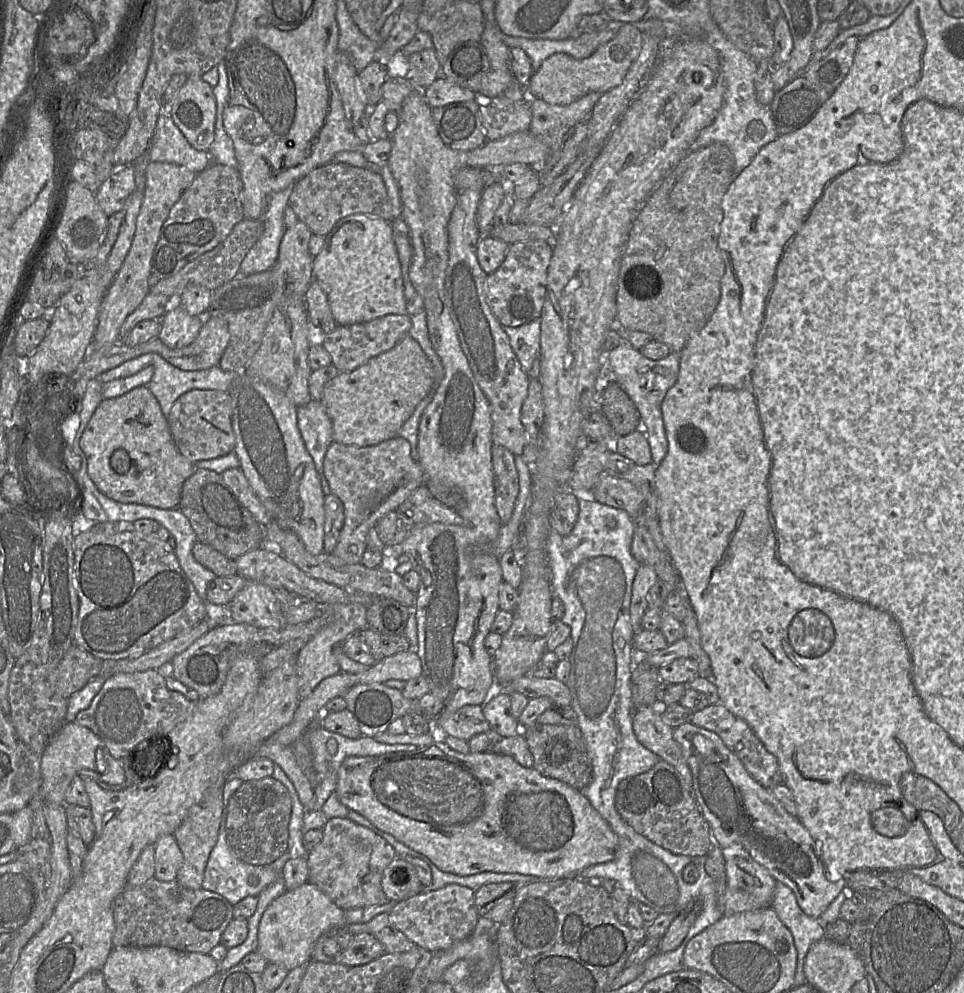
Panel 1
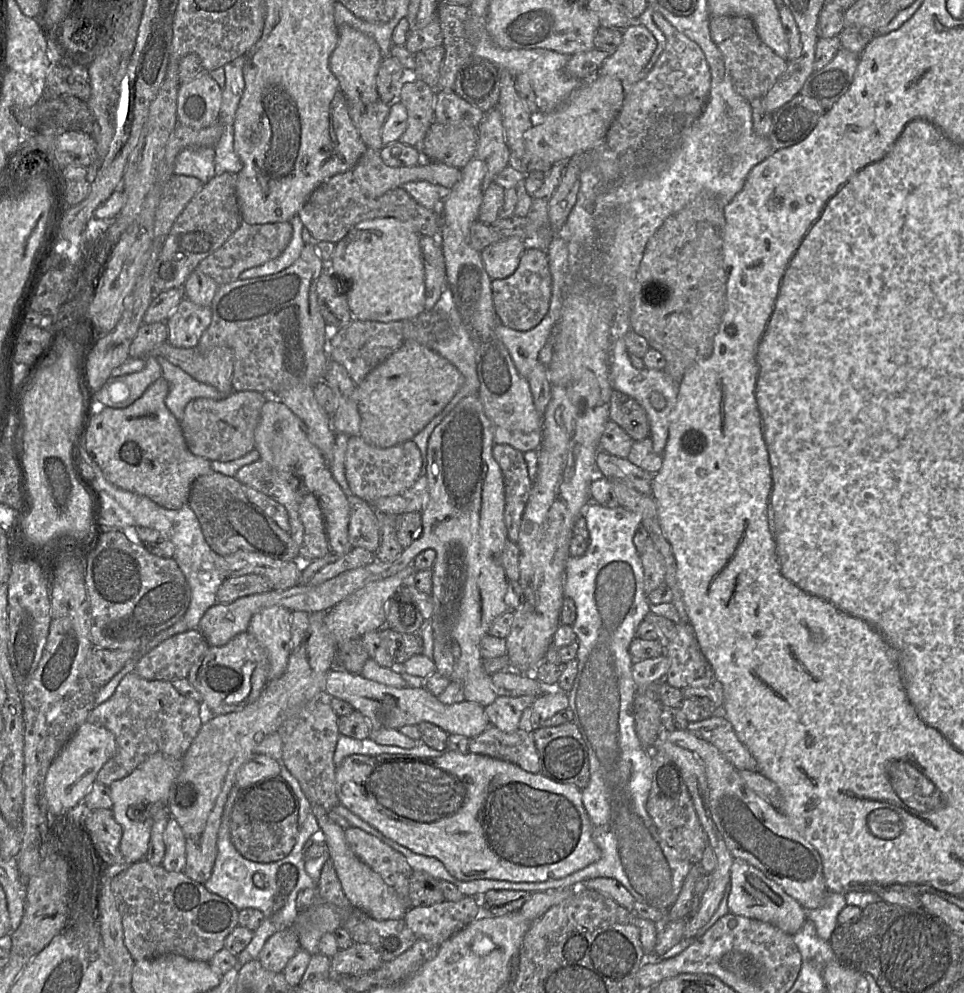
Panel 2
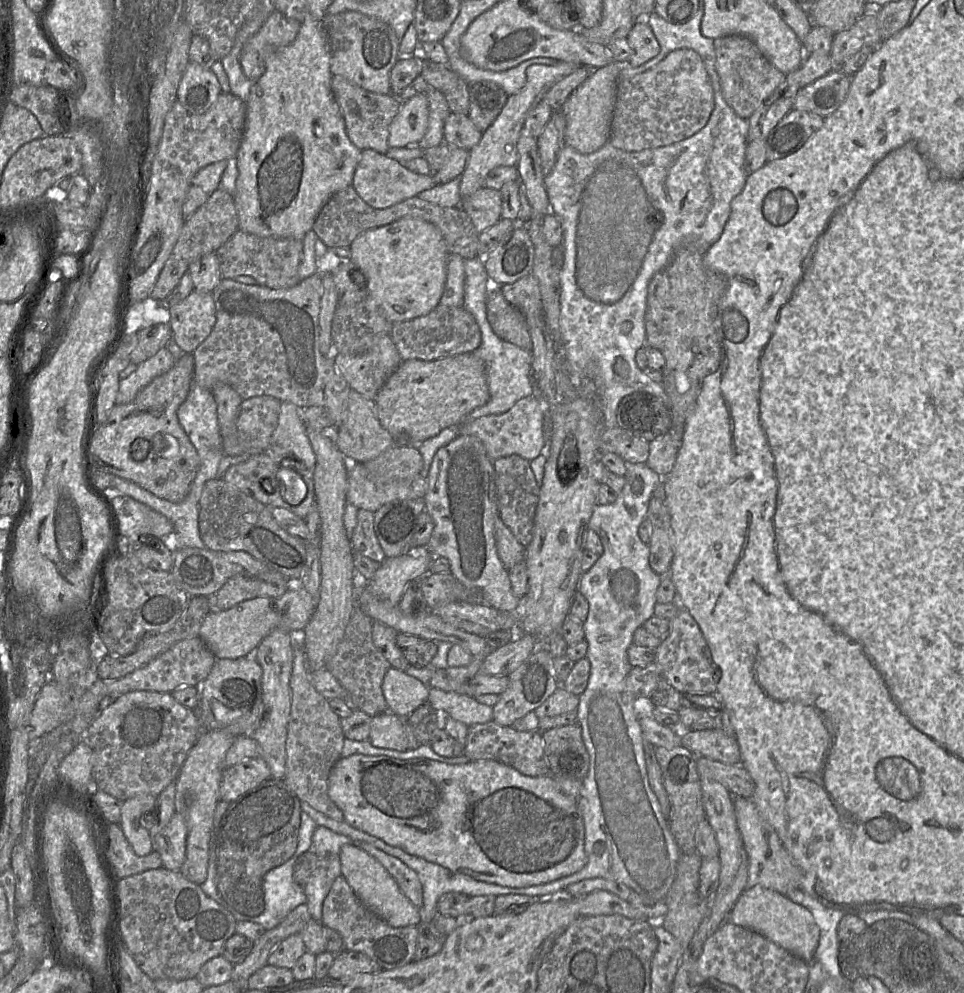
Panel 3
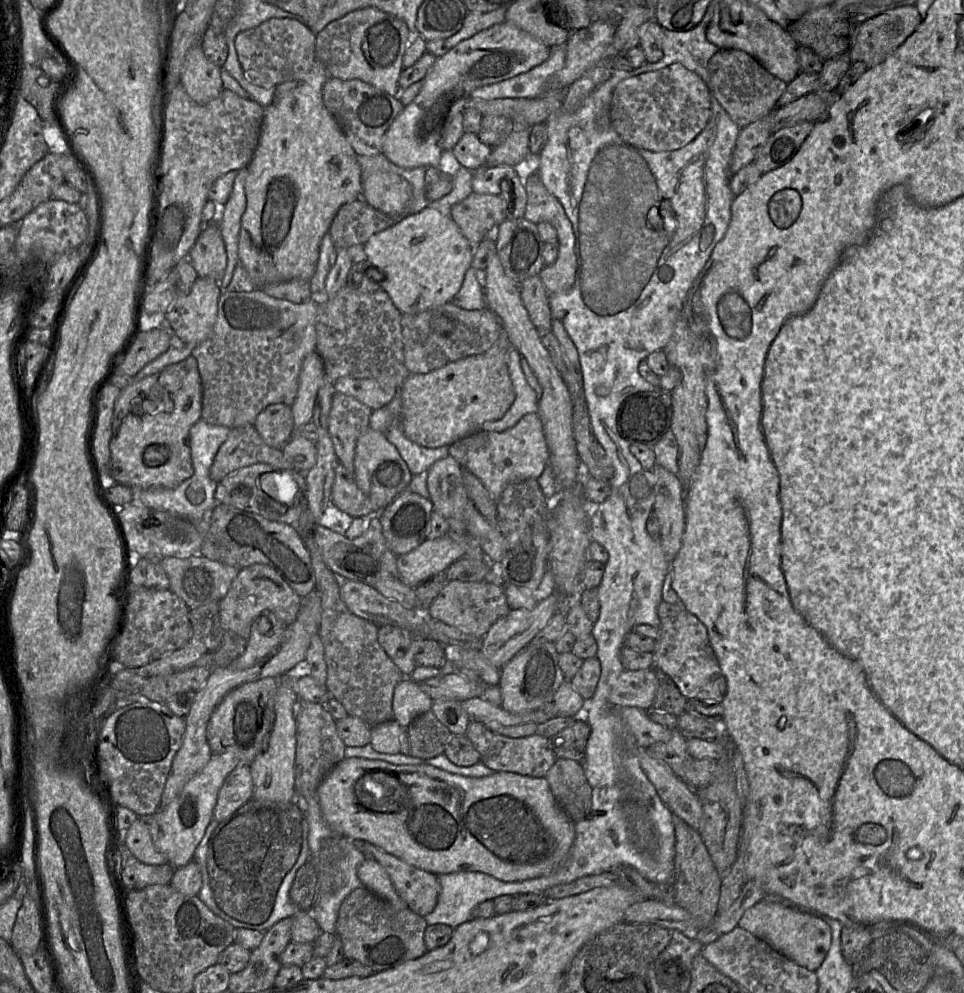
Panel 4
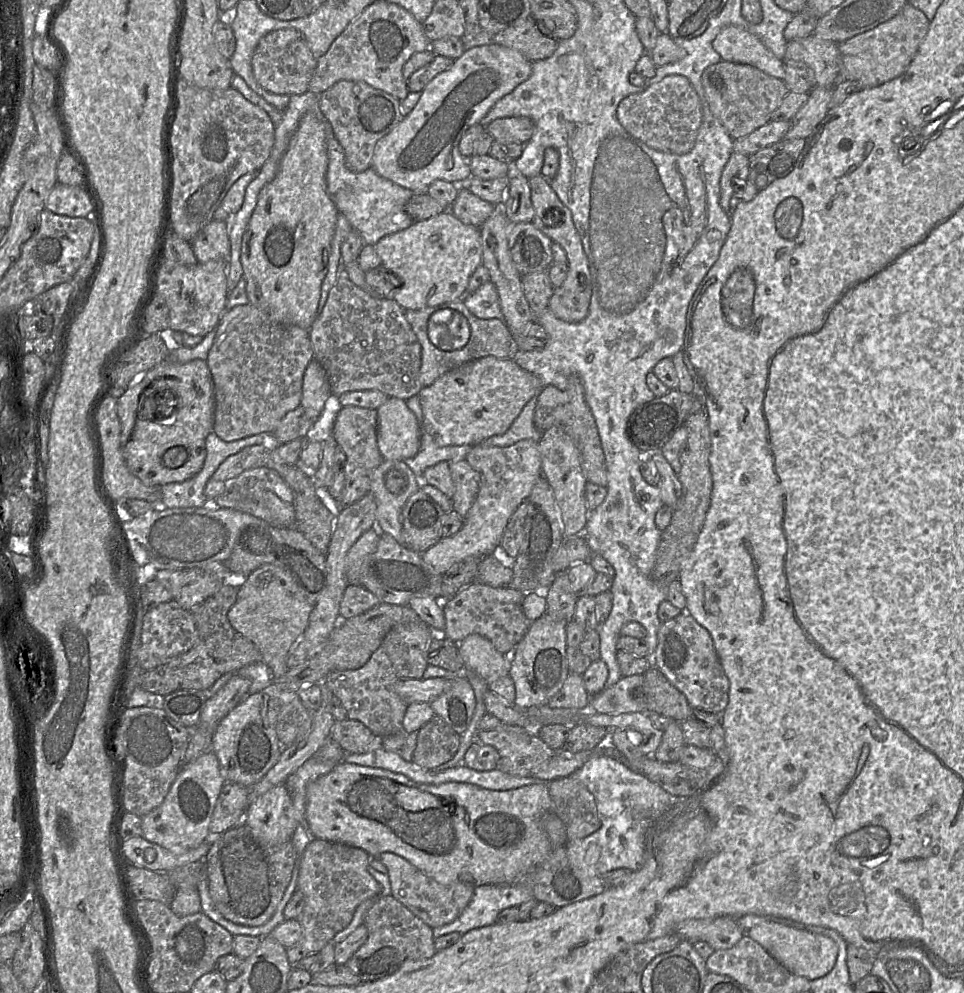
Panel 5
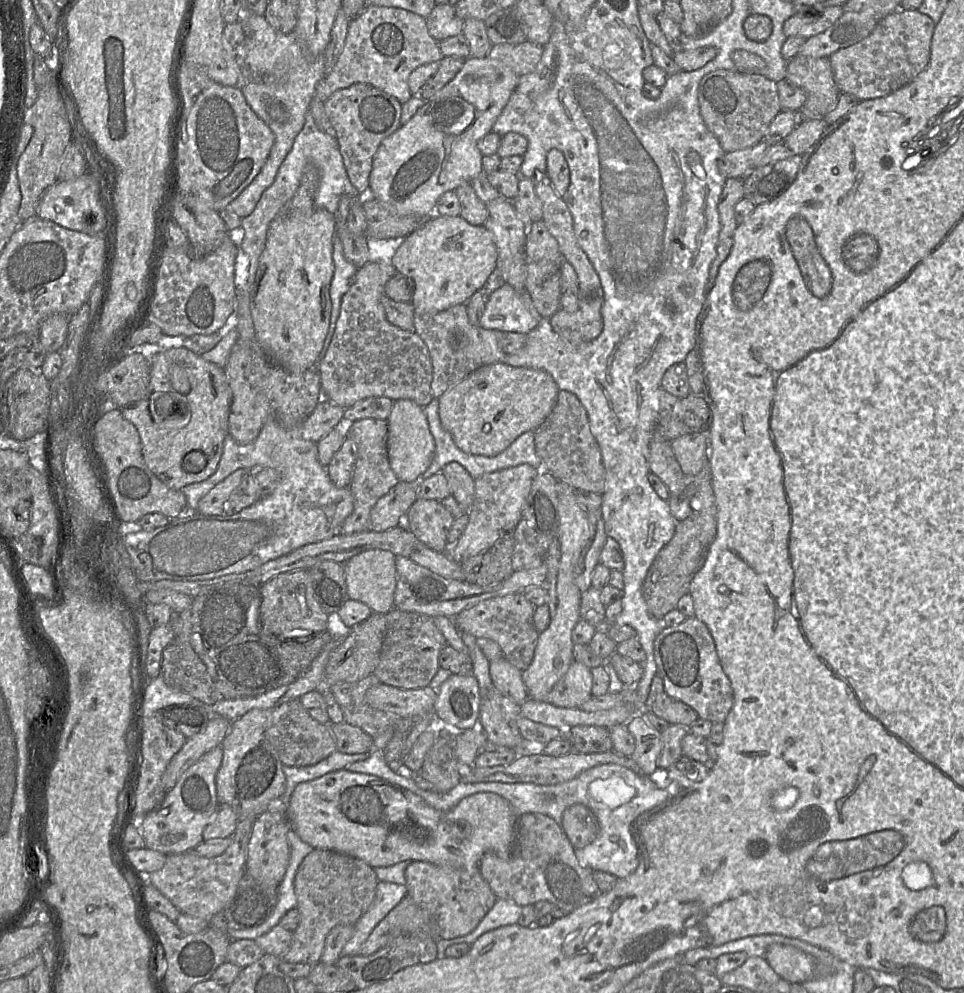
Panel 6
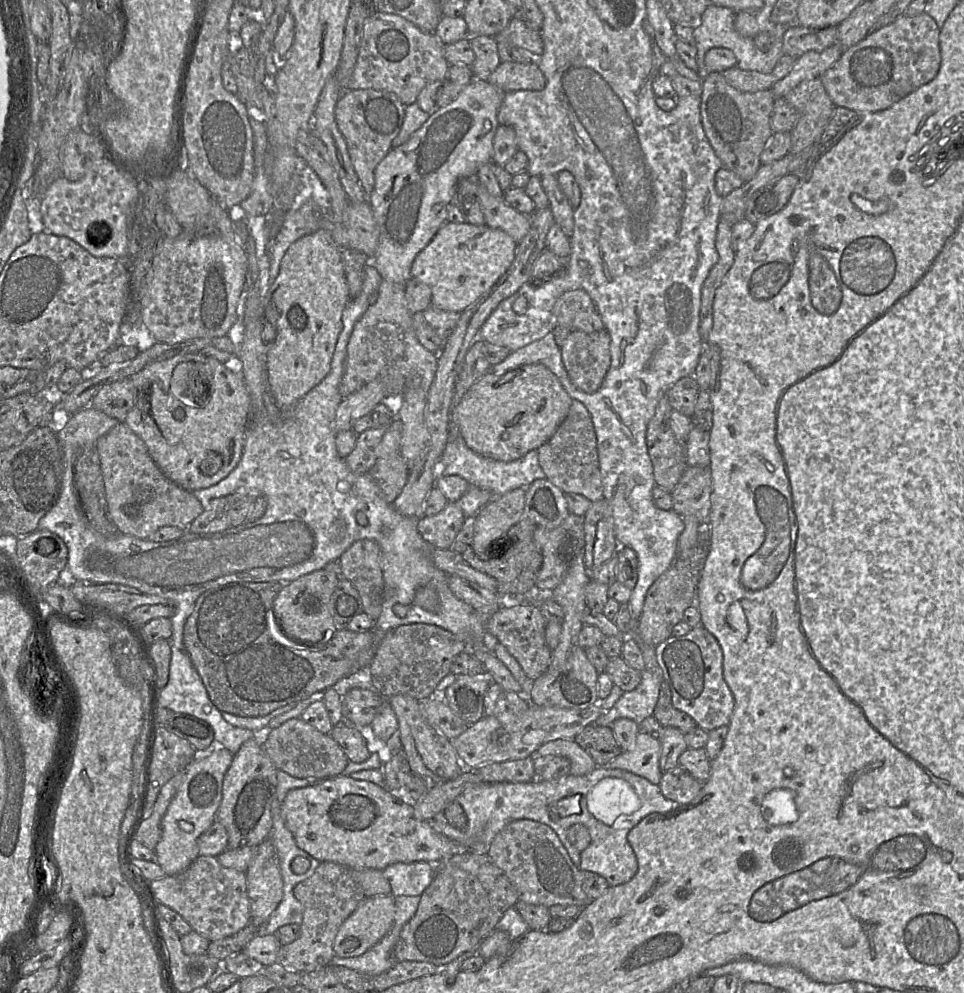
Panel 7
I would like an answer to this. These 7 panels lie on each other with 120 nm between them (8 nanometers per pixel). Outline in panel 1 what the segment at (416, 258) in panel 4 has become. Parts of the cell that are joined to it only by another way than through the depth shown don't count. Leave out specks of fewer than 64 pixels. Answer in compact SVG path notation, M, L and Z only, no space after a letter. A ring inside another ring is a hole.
M353 214L340 219L324 241L322 250L313 259L313 279L325 292L338 326L407 313L401 263L388 221Z

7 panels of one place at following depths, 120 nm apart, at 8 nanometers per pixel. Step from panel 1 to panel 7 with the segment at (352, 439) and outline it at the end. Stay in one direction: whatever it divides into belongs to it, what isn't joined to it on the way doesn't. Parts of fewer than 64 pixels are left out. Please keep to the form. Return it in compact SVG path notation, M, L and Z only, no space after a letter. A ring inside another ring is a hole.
M542 364L523 365L504 374L490 370L456 406L452 403L451 423L474 452L509 462L547 442L567 416L571 403L559 379Z

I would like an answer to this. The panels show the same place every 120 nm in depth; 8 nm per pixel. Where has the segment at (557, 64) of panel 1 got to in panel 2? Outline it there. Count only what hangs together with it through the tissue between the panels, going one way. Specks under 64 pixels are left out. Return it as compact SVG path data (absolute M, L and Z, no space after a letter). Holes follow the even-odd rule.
M634 23L622 30L622 42L612 54L609 54L596 72L596 75L609 75L619 79L624 95L638 81L650 72L643 70L657 47L657 41L652 33L643 25Z

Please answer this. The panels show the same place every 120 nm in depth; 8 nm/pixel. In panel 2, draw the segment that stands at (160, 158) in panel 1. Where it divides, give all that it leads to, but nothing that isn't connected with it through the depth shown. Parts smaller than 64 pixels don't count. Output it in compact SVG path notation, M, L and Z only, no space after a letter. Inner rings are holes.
M212 147L185 148L175 159L174 173L198 178L205 184L216 175L214 155Z

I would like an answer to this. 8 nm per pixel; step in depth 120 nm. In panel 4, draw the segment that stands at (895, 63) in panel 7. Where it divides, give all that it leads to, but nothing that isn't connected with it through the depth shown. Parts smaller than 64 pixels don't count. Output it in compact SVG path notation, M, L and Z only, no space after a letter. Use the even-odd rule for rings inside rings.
M909 5L889 10L855 25L853 41L848 51L851 61L864 62L867 69L881 64L915 32L922 20L917 7Z

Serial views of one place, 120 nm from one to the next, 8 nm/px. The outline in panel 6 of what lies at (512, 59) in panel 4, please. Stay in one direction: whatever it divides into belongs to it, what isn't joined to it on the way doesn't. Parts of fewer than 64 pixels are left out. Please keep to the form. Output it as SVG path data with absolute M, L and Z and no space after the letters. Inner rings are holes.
M487 57L465 59L457 75L431 98L425 100L408 123L384 139L373 159L369 187L375 199L390 205L402 215L428 218L435 214L440 196L465 183L471 183L483 172L478 141L491 132L493 124L519 83L519 76L499 60Z

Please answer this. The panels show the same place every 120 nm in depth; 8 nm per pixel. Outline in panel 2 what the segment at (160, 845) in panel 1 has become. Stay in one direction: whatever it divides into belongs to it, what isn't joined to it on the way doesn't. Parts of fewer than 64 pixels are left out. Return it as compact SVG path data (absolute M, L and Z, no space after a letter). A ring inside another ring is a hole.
M169 818L163 833L165 853L161 866L168 872L183 871L186 860L186 843L182 829L177 821Z

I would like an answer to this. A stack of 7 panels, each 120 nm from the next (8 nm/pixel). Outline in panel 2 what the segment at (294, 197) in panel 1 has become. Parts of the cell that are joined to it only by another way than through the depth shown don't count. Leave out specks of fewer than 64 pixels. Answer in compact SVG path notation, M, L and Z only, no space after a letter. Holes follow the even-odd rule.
M353 170L336 174L322 183L309 196L297 216L316 242L338 243L358 223L375 218L395 218L411 225L420 235L438 238L443 223L440 211L430 210L417 203L404 189L395 188L372 198L361 189Z

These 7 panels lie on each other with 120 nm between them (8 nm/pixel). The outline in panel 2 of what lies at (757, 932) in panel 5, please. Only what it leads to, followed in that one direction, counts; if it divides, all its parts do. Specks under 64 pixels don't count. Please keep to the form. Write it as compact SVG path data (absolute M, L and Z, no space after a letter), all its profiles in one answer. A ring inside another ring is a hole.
M734 859L730 869L729 913L768 922L793 936L807 920L807 911L783 888L744 860Z

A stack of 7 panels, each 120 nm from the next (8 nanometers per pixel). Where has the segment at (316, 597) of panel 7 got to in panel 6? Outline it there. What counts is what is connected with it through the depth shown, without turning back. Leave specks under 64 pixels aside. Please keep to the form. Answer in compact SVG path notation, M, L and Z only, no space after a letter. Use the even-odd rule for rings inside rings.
M307 570L280 573L260 585L259 619L262 631L282 643L297 643L327 631L328 615L315 599Z

